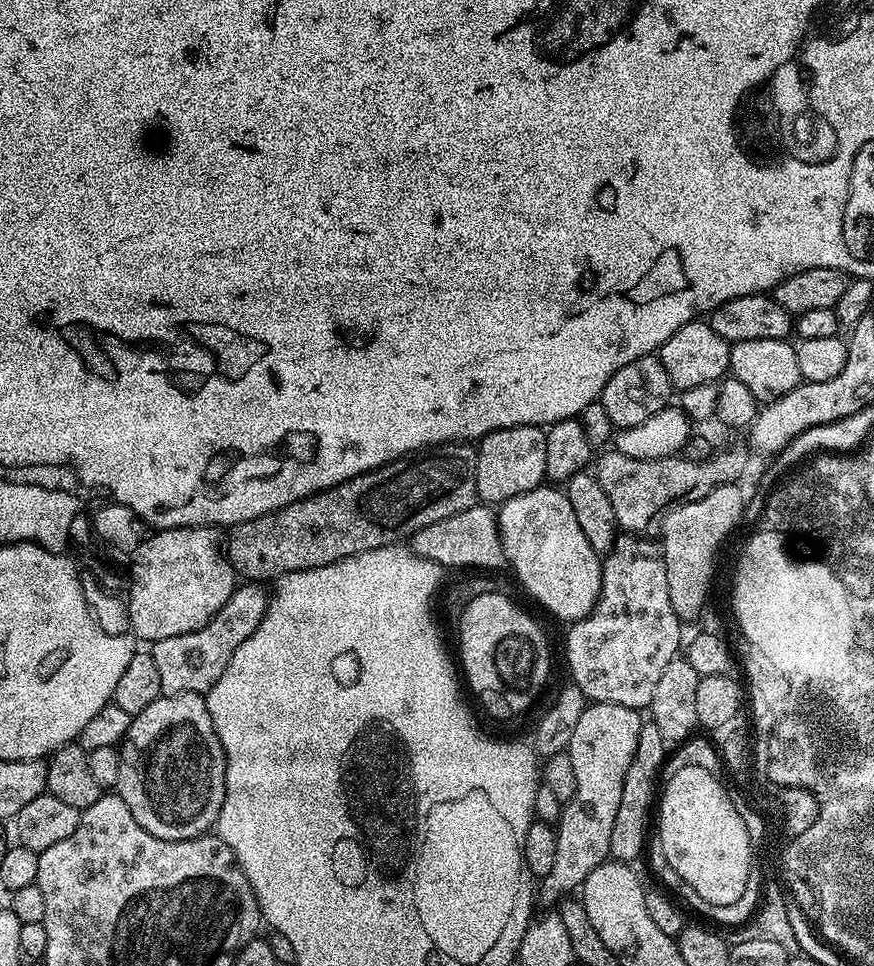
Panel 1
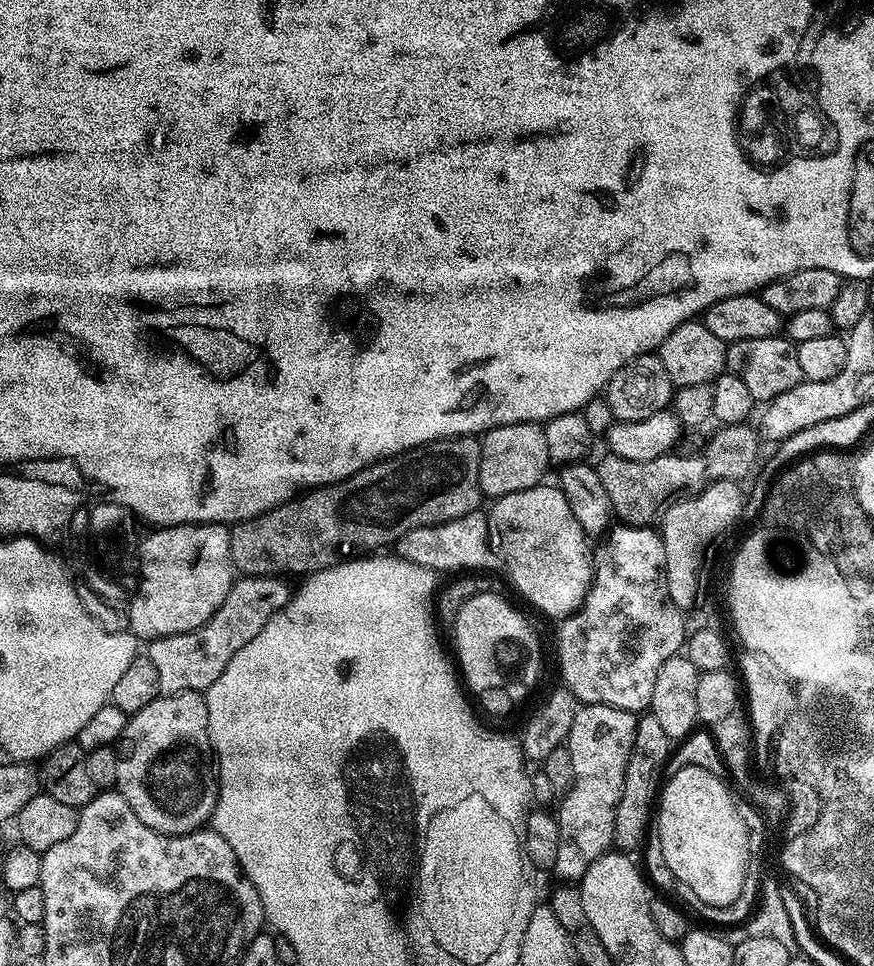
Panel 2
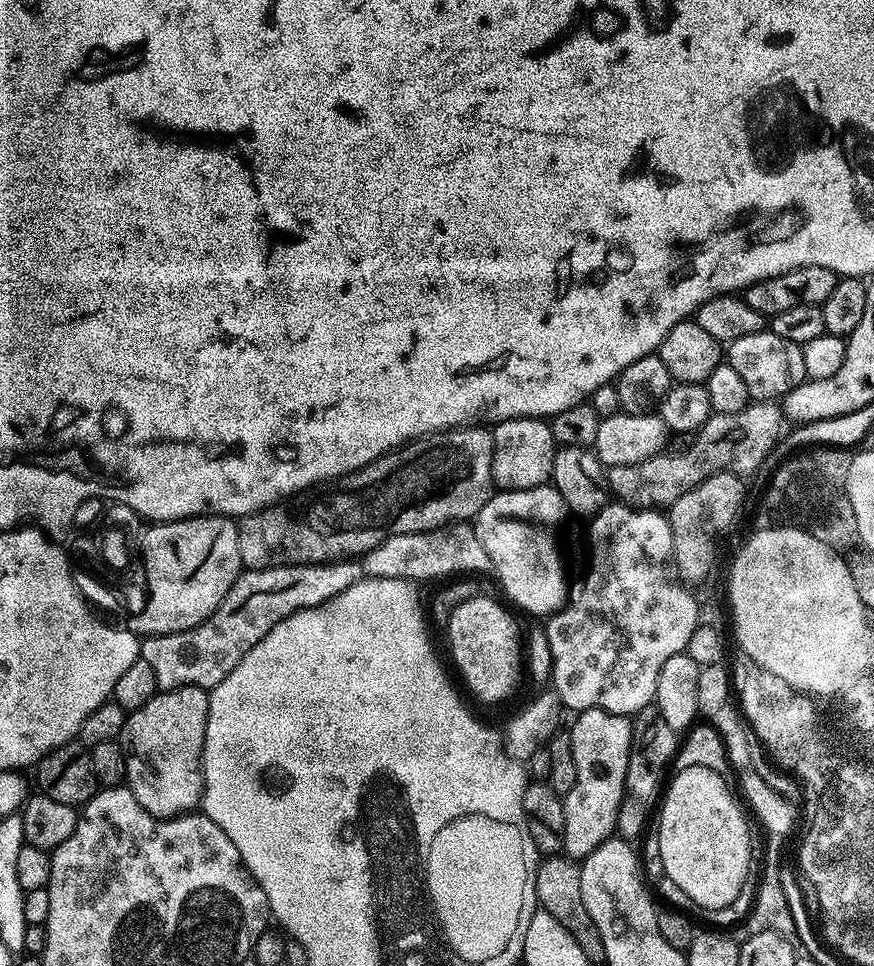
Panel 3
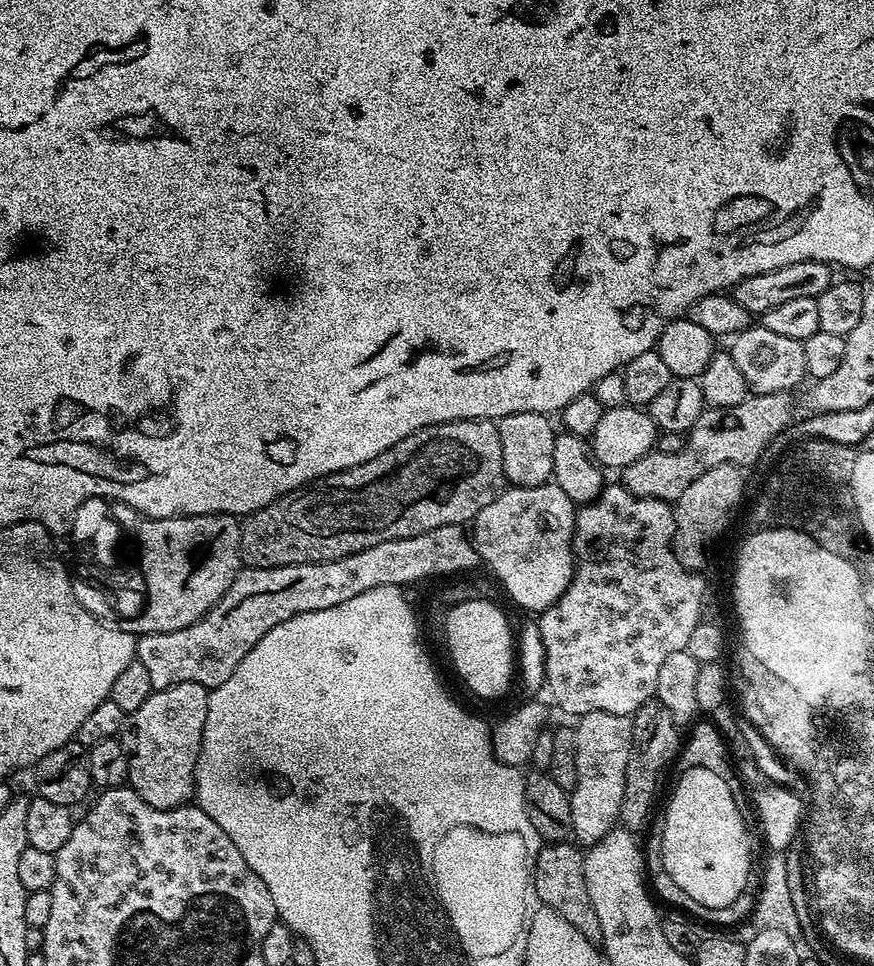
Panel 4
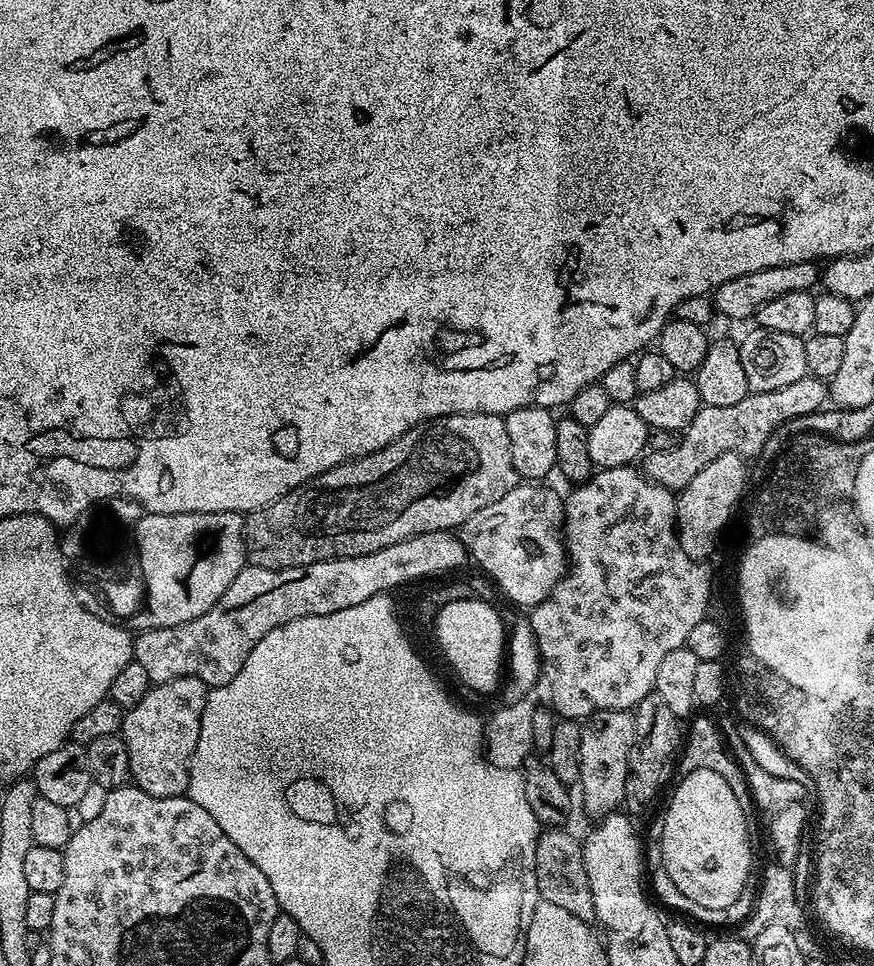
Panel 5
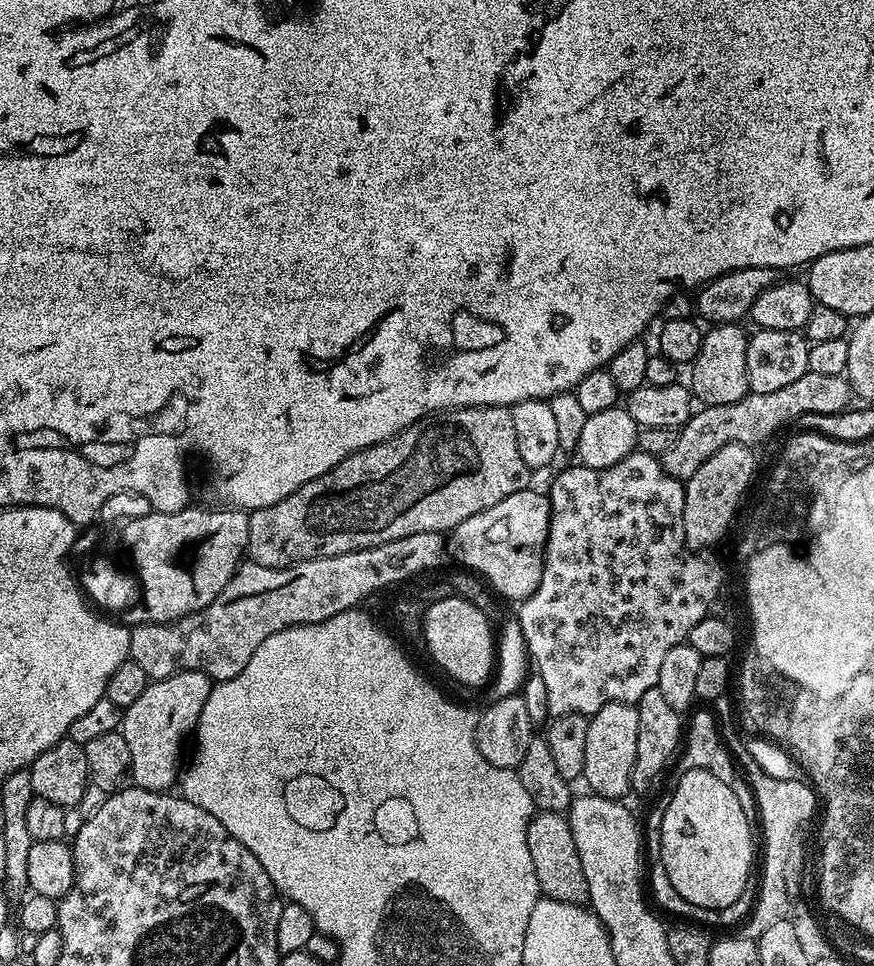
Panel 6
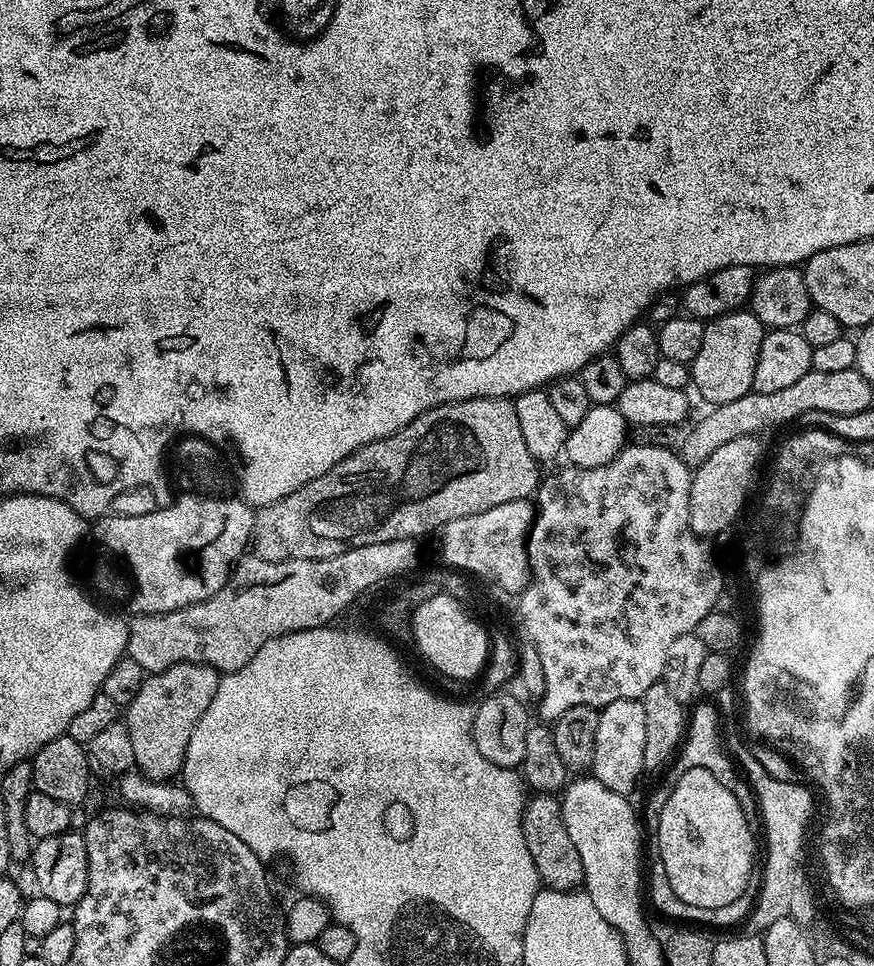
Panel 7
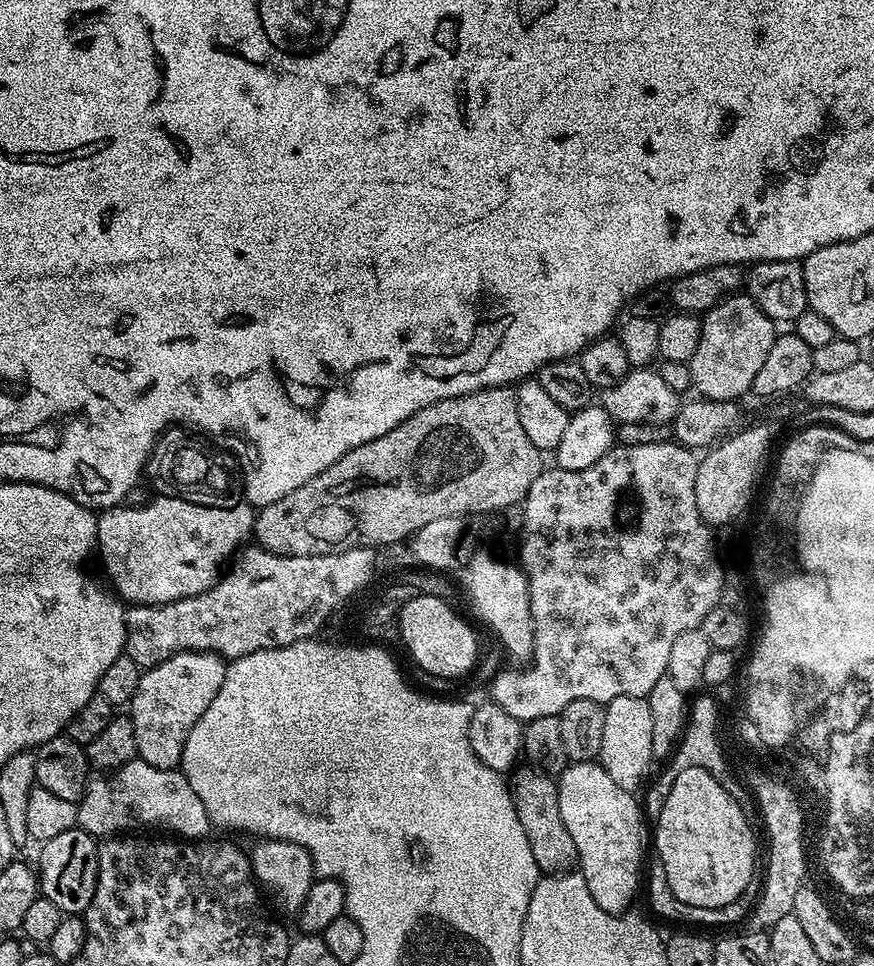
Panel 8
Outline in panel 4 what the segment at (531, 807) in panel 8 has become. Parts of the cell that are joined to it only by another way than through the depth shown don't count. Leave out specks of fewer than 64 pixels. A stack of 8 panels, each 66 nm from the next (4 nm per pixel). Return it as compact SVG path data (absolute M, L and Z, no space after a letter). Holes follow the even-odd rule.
M565 841L550 842L543 845L535 866L535 892L537 901L554 910L566 919L588 941L603 943L601 923L589 900L589 892L585 886L585 870L583 853L573 843Z

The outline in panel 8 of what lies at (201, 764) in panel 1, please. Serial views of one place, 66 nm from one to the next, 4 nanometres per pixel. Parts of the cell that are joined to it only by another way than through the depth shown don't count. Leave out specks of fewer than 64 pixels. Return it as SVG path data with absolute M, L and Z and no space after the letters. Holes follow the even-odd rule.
M179 652L166 658L166 662L143 669L130 705L137 757L158 766L158 770L179 769L186 738L190 738L198 718L210 710L210 702L218 698L227 669L224 657L213 652Z

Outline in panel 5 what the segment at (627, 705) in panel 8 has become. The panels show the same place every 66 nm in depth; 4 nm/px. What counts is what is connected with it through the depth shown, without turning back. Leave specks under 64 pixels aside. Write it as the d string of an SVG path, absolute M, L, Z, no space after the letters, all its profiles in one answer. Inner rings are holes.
M606 710L596 712L583 721L580 737L580 779L578 789L584 795L584 808L595 818L603 818L624 803L630 750L634 746L636 718L631 711Z

